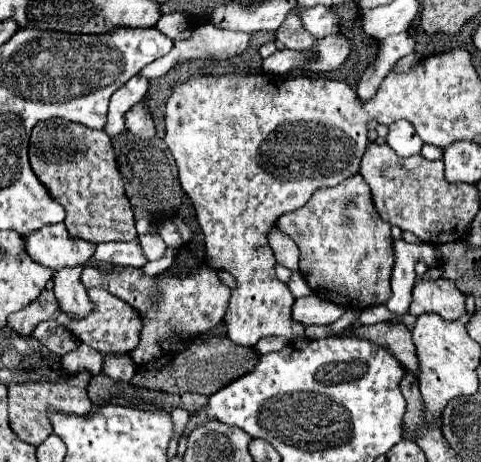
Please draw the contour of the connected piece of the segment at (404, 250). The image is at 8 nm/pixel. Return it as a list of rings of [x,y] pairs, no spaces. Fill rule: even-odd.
[[[403,238],[393,240],[391,246],[395,258],[395,266],[391,272],[393,294],[385,306],[395,314],[407,314],[411,304],[411,290],[415,286],[417,262],[425,262],[427,266],[439,266],[439,254],[431,244],[411,244]]]

